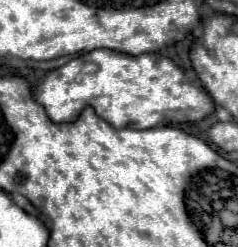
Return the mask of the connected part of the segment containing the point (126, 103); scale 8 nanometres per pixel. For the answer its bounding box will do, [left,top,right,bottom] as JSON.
[33,49,215,129]

